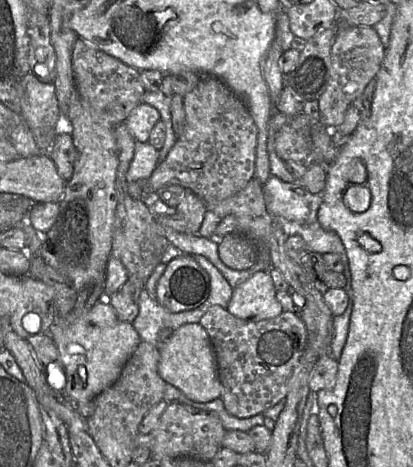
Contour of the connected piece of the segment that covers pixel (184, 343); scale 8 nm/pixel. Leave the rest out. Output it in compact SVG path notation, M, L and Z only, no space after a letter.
M200 323L179 327L158 346L158 371L166 383L178 388L193 401L210 402L221 398L223 386L218 378L215 352L207 331Z

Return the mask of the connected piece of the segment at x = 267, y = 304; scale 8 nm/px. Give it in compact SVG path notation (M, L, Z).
M259 271L234 288L227 307L237 318L261 321L280 315L284 310L277 299L270 271Z

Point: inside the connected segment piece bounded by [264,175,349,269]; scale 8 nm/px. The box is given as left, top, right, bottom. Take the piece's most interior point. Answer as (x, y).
(295, 209)

